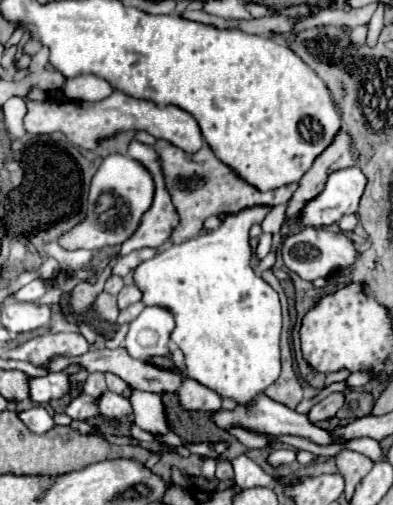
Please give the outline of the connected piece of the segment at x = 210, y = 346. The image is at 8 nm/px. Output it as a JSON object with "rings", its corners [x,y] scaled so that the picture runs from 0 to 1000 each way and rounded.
{"rings":[[[646,408],[575,428],[555,455],[514,459],[463,483],[422,487],[392,511],[356,519],[336,543],[346,570],[361,578],[361,602],[412,606],[443,626],[448,646],[433,669],[468,697],[473,741],[555,776],[565,788],[595,788],[606,800],[636,800],[712,745],[712,594],[707,578],[646,539],[631,479],[631,455],[662,444],[682,420],[682,408]]]}

